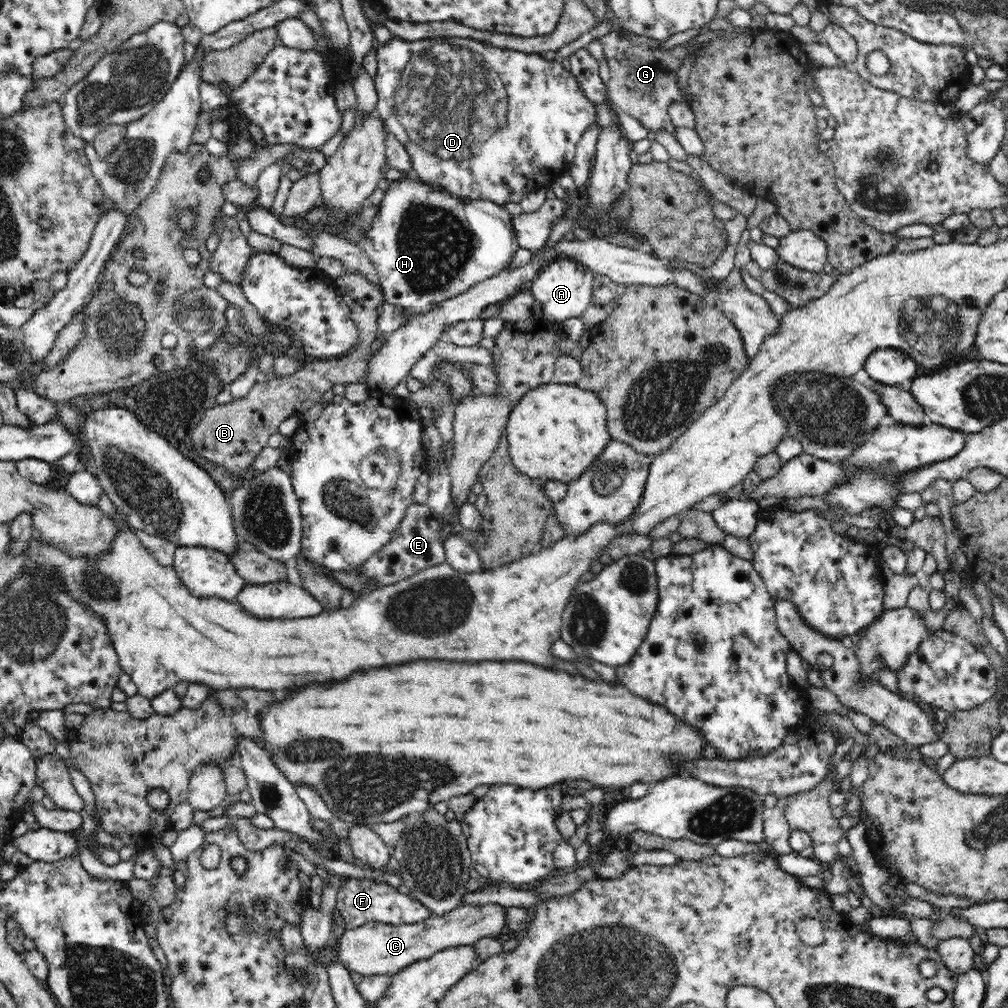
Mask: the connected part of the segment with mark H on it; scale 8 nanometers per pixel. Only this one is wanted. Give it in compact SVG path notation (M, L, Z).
M413 172L405 175L406 179L390 182L361 247L376 269L385 300L400 307L402 313L419 315L507 268L519 246L512 216L504 206L491 200L462 200L431 184L424 184Z

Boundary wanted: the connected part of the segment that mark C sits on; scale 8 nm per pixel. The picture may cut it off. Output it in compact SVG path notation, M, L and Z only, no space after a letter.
M466 904L456 907L453 911L438 915L436 918L428 917L416 924L400 924L394 926L393 924L382 924L377 922L367 922L364 926L358 928L346 929L344 934L340 936L338 945L338 961L344 965L347 970L351 972L358 972L363 976L374 976L396 974L402 969L407 968L410 964L414 964L420 960L428 959L435 956L436 952L448 948L456 948L456 946L475 945L480 938L486 936L501 937L502 933L505 934L505 920L504 912L506 906L499 904Z

